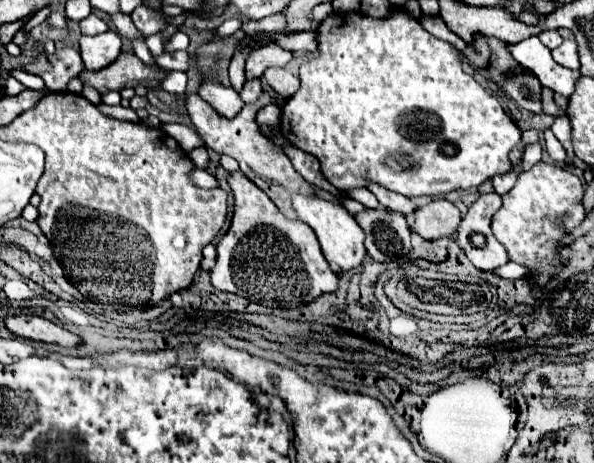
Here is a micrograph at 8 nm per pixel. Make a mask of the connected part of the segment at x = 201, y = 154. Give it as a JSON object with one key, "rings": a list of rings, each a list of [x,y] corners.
{"rings":[[[201,146],[201,148],[195,148],[193,152],[191,152],[191,160],[193,160],[193,164],[197,166],[197,168],[201,168],[201,170],[205,170],[207,168],[207,164],[209,164],[209,156],[207,156],[207,150]]]}

